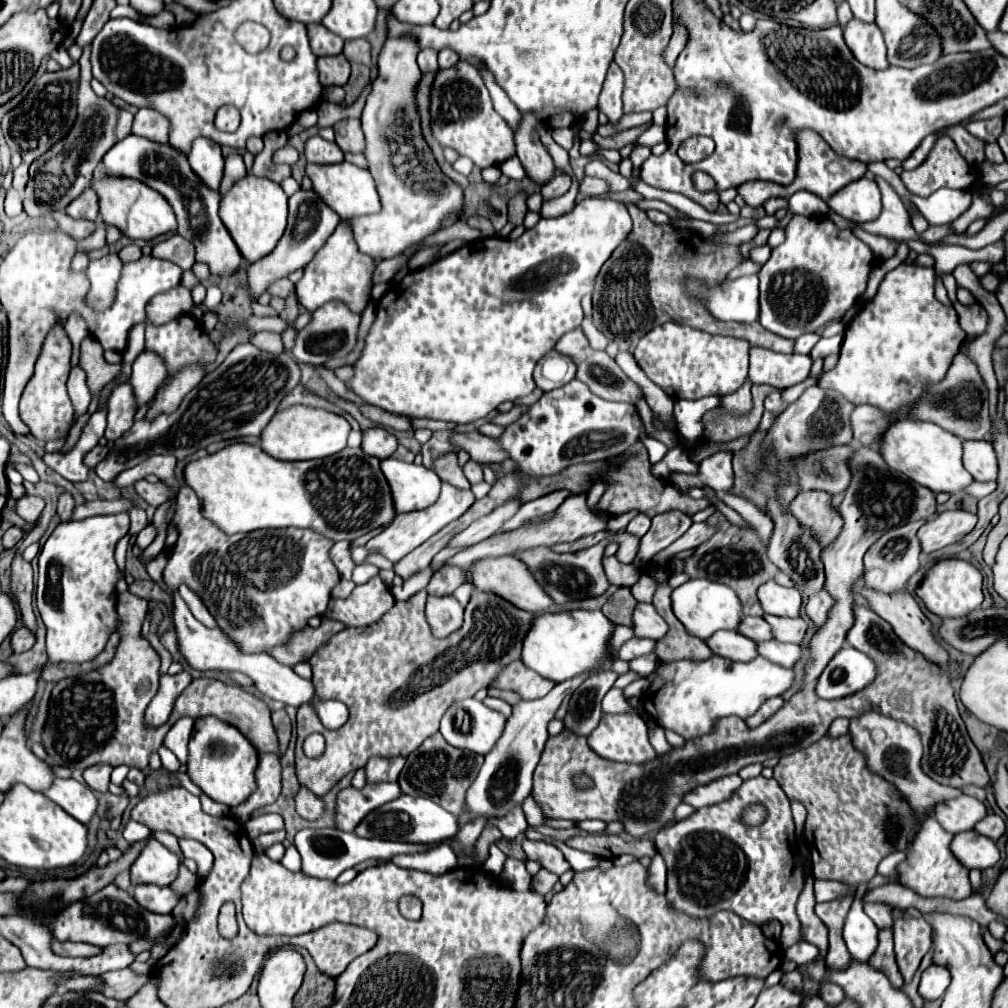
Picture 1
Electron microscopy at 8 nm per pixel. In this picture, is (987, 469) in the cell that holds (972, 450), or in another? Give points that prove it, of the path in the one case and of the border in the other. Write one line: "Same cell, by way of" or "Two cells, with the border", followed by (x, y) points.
Same cell, by way of (984, 458)

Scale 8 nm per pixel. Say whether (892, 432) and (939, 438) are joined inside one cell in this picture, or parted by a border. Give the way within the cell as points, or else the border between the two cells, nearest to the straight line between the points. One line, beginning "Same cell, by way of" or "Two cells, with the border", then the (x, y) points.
Same cell, by way of (915, 435)

